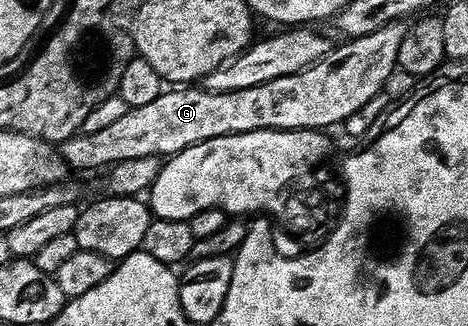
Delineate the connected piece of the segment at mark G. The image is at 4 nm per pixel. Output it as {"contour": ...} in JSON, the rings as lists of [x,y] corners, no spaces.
{"contour":[[[405,19],[393,20],[372,34],[364,34],[347,39],[346,44],[331,47],[323,60],[317,60],[312,66],[296,74],[284,74],[284,78],[272,78],[272,82],[260,82],[260,86],[248,86],[245,90],[228,90],[227,92],[209,92],[205,86],[174,86],[164,90],[160,98],[148,102],[145,106],[127,108],[121,118],[104,126],[104,130],[95,132],[79,131],[77,134],[61,141],[60,151],[63,160],[71,169],[102,168],[116,162],[132,158],[156,156],[169,158],[182,152],[188,146],[196,146],[208,138],[220,138],[224,134],[244,134],[248,130],[300,130],[316,128],[330,130],[333,124],[345,125],[346,120],[360,106],[365,106],[376,94],[387,87],[390,75],[398,68],[398,51],[400,42],[404,42],[408,24]]]}

